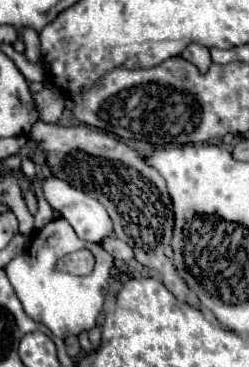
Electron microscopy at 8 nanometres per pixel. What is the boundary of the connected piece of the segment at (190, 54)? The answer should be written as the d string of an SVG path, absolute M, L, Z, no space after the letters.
M191 43L183 53L181 57L185 61L191 61L193 65L197 65L201 71L207 71L209 65L211 65L211 55L209 55L209 49L203 47L203 45L197 45L197 43Z

